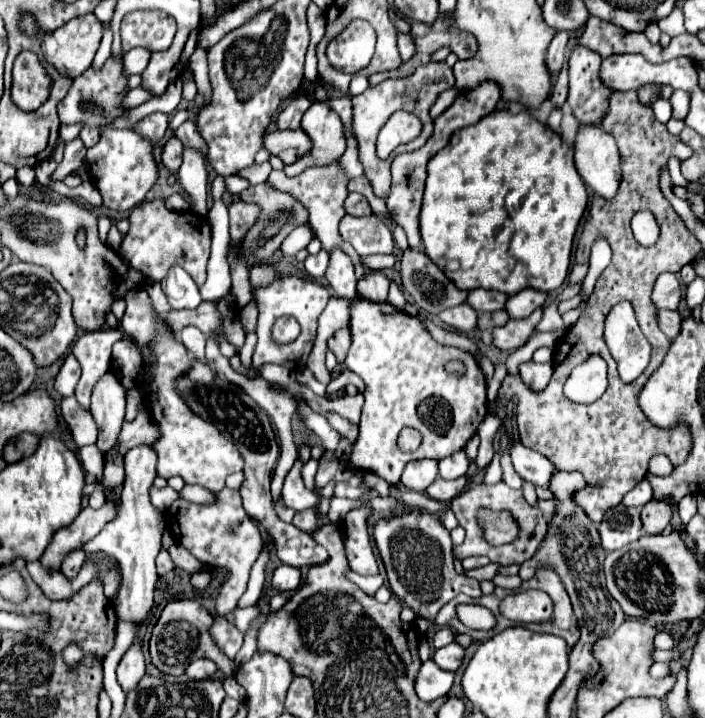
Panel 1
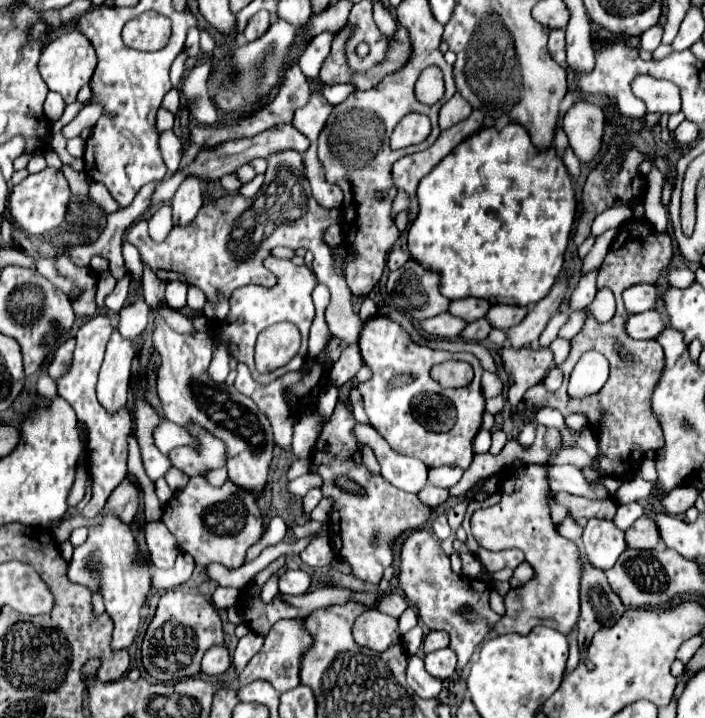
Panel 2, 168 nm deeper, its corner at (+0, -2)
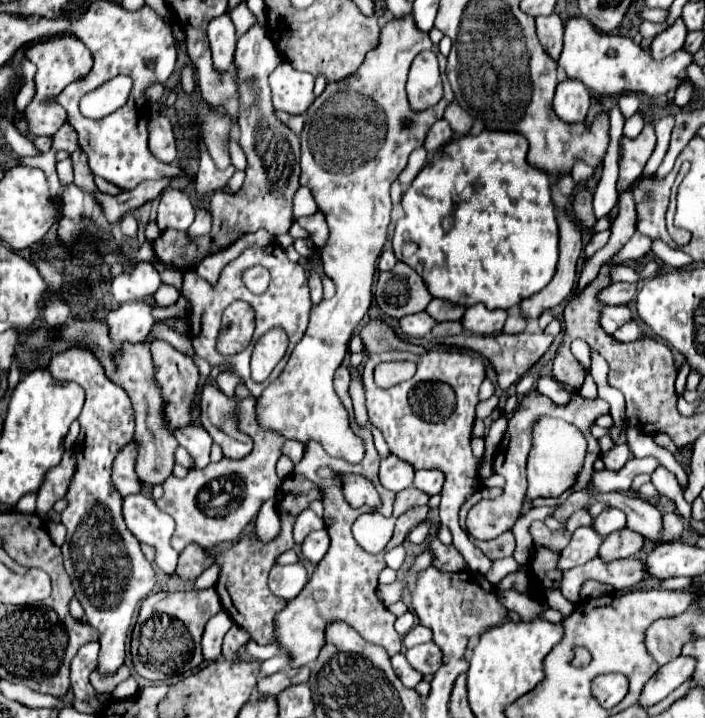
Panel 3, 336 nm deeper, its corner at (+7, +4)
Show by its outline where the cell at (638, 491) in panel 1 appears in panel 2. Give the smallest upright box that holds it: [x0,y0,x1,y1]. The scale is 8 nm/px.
[614,501,644,531]

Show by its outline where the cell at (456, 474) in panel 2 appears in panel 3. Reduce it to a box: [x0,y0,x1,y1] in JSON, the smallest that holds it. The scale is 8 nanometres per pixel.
[413,469,443,497]

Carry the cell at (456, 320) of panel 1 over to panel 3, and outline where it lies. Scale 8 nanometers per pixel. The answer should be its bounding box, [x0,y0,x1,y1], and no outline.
[399,311,437,337]

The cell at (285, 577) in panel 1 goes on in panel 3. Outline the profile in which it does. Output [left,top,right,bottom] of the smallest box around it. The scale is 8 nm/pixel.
[269,563,307,599]

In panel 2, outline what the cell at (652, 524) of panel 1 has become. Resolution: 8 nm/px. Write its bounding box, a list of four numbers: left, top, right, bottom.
[626,515,660,549]

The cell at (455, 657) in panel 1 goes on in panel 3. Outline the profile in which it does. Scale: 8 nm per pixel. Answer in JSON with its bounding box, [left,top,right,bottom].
[405,643,441,677]

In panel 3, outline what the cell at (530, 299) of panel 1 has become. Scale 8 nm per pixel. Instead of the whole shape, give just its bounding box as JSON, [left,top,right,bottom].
[461,305,507,335]

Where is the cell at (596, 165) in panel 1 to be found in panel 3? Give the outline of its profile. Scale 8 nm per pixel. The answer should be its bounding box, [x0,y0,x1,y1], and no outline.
[553,81,589,123]

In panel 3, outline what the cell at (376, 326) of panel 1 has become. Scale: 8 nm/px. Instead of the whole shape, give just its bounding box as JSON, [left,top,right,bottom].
[363,351,491,573]

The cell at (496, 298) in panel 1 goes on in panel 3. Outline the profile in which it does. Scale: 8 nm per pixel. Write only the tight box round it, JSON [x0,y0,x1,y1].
[425,299,465,321]

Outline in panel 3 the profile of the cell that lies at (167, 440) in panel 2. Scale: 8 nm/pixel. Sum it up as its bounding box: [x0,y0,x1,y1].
[173,425,213,469]

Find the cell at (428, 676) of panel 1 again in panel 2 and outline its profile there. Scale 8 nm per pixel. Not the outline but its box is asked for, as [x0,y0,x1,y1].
[408,655,442,699]

